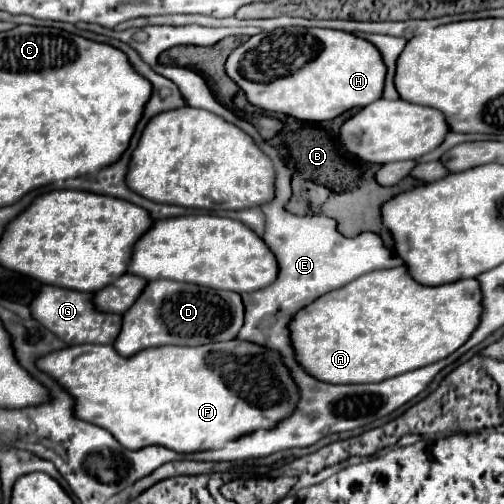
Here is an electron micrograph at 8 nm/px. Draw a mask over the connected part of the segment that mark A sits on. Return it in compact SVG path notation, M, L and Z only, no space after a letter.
M401 265L393 269L369 271L349 285L321 295L309 307L303 307L303 311L293 315L289 335L293 335L297 363L315 379L335 385L377 383L451 355L477 329L481 313L483 305L477 279L461 279L449 285L425 287L413 281L407 269Z

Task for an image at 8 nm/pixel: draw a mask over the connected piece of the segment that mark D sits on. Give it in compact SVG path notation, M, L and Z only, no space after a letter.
M169 279L149 281L139 299L125 313L121 335L113 347L119 355L131 357L147 347L159 345L205 345L235 339L243 327L243 303L235 291L217 291L193 283L179 283Z

